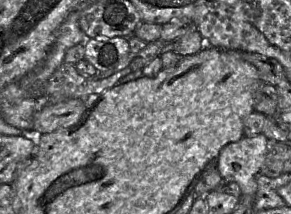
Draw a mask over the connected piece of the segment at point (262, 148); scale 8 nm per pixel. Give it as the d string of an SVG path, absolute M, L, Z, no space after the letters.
M263 133L252 137L242 137L239 141L223 147L217 161L217 169L223 179L235 181L241 188L242 197L254 197L257 192L256 177L270 149L271 142Z

